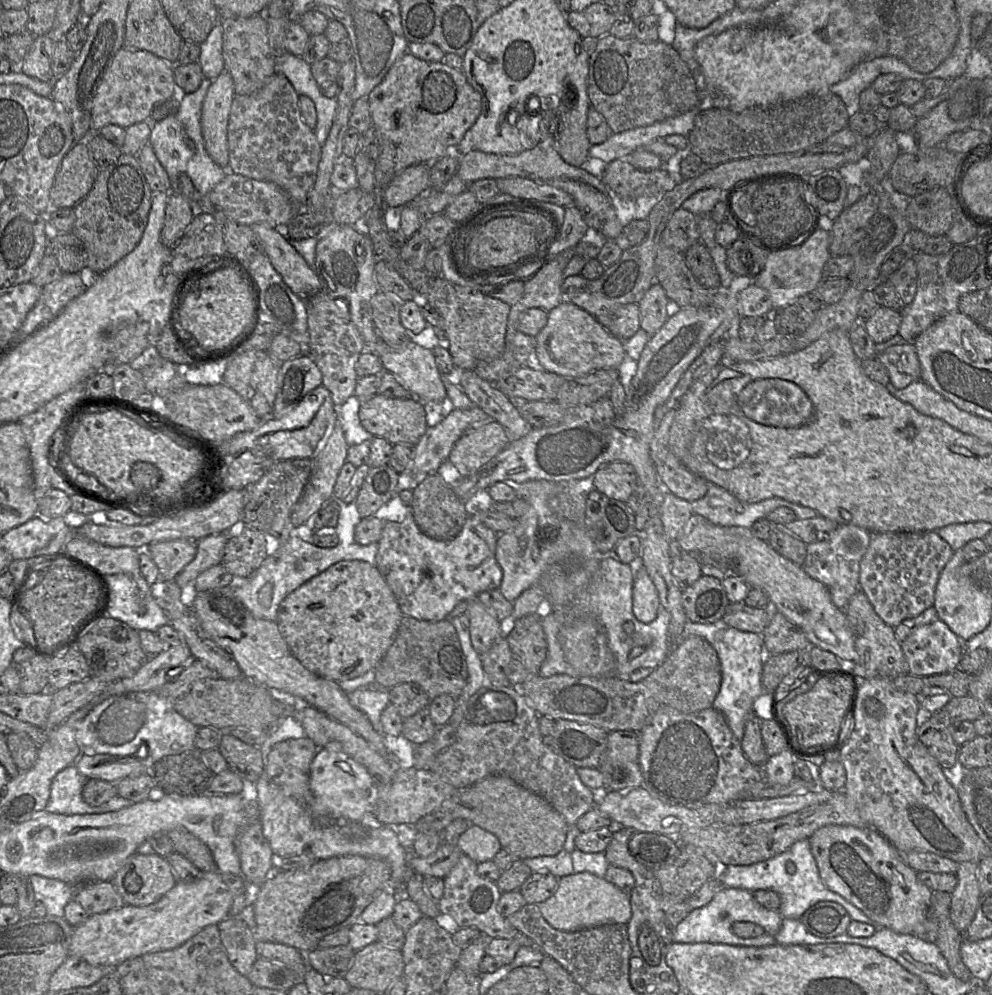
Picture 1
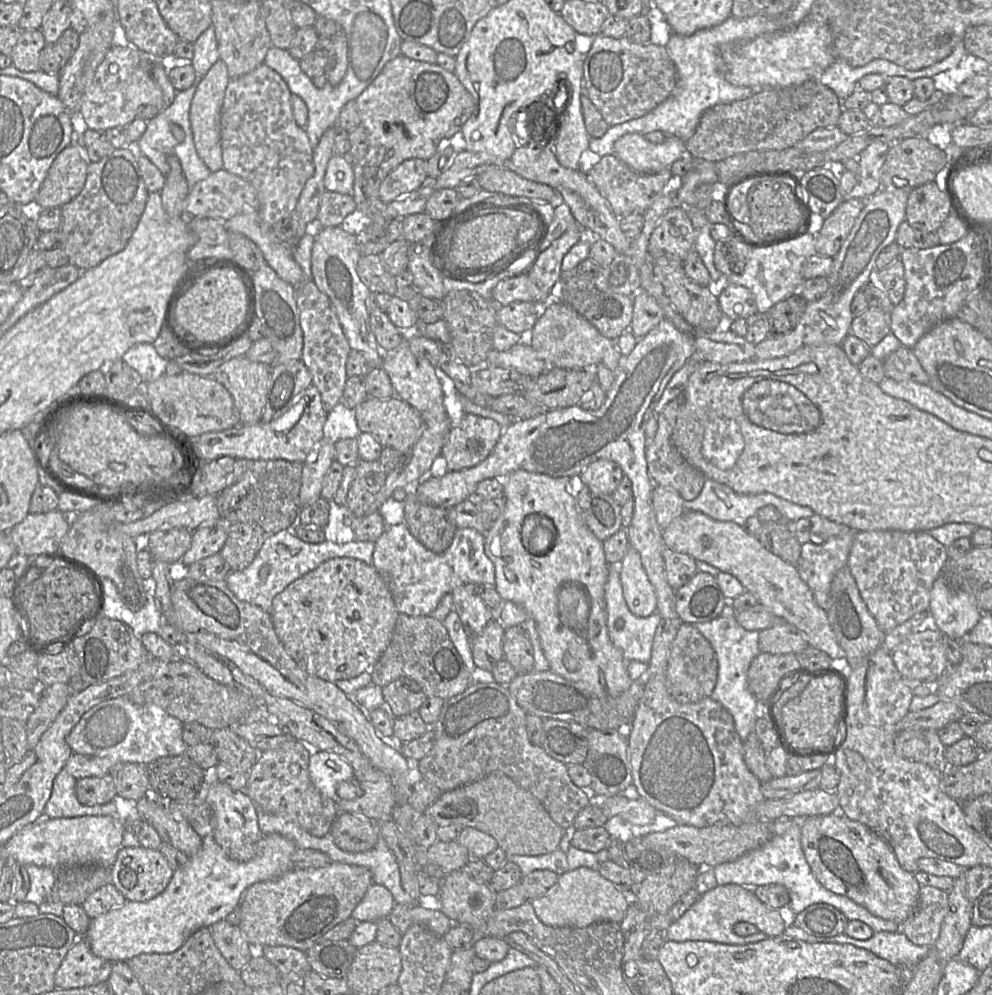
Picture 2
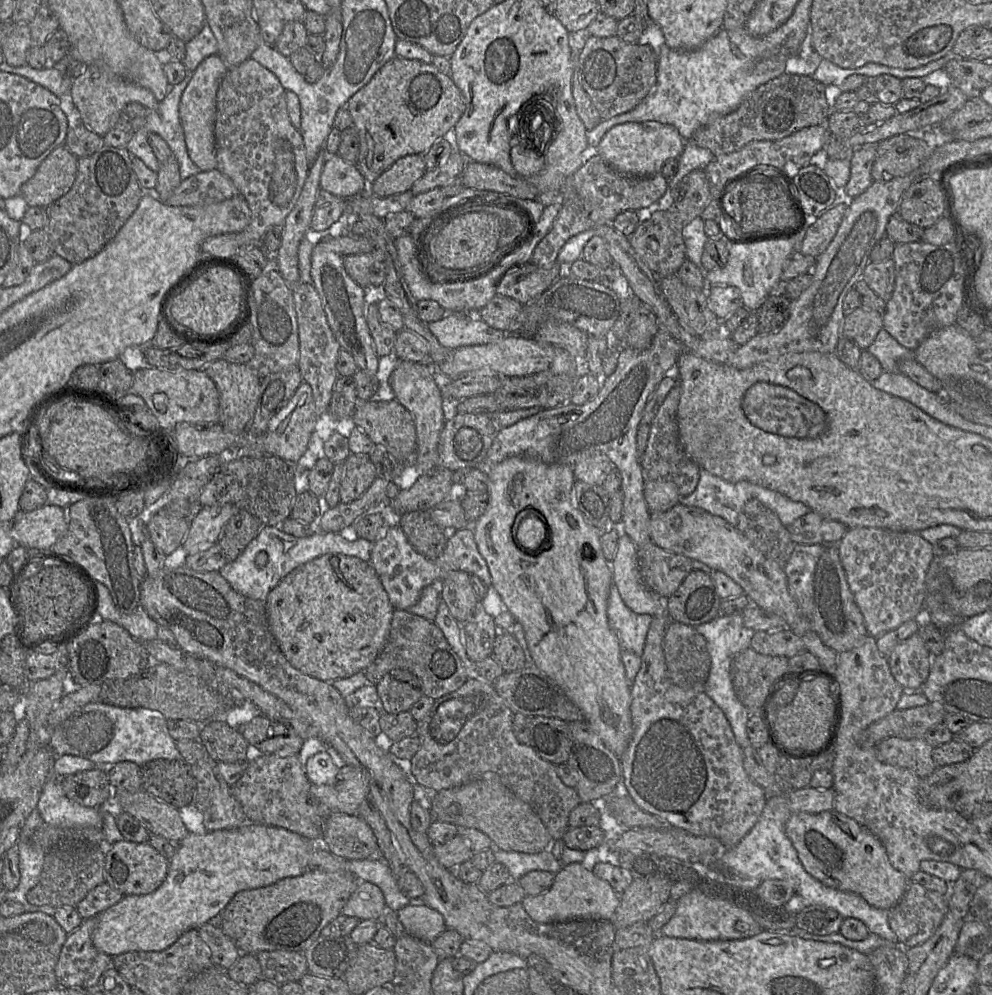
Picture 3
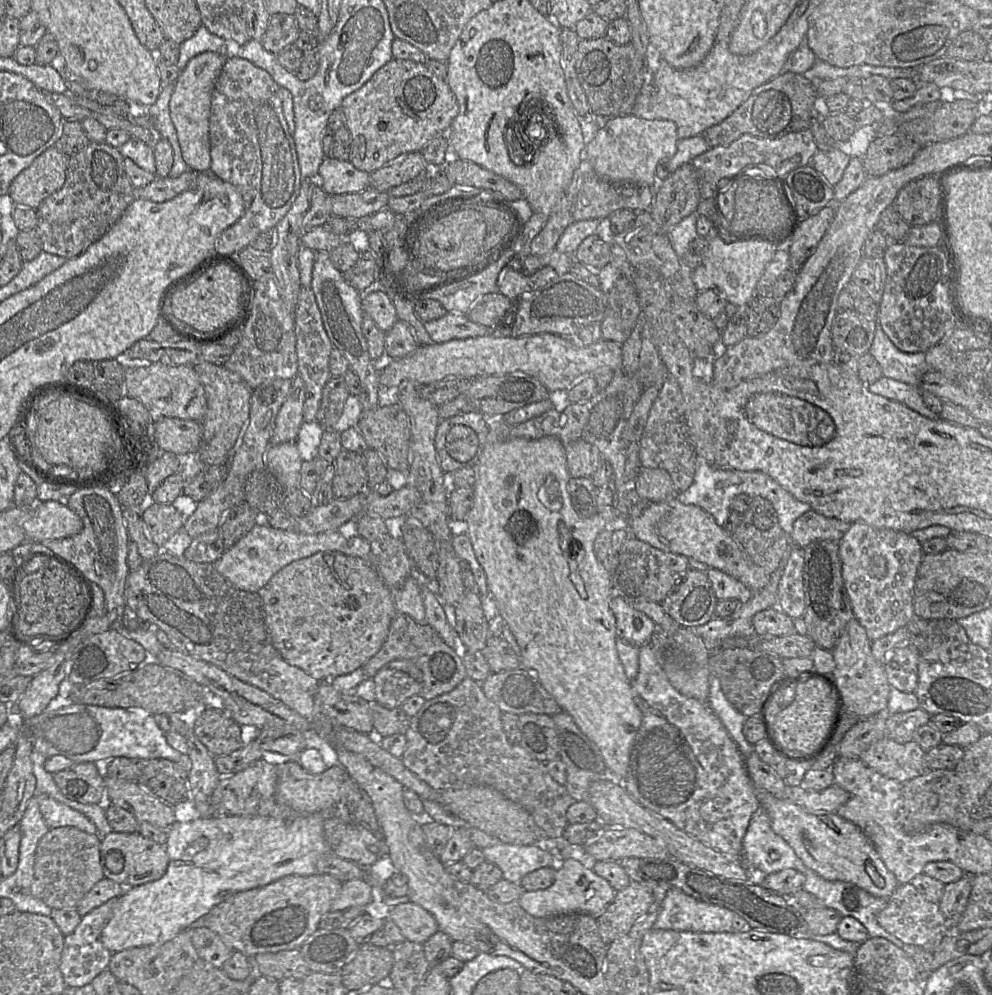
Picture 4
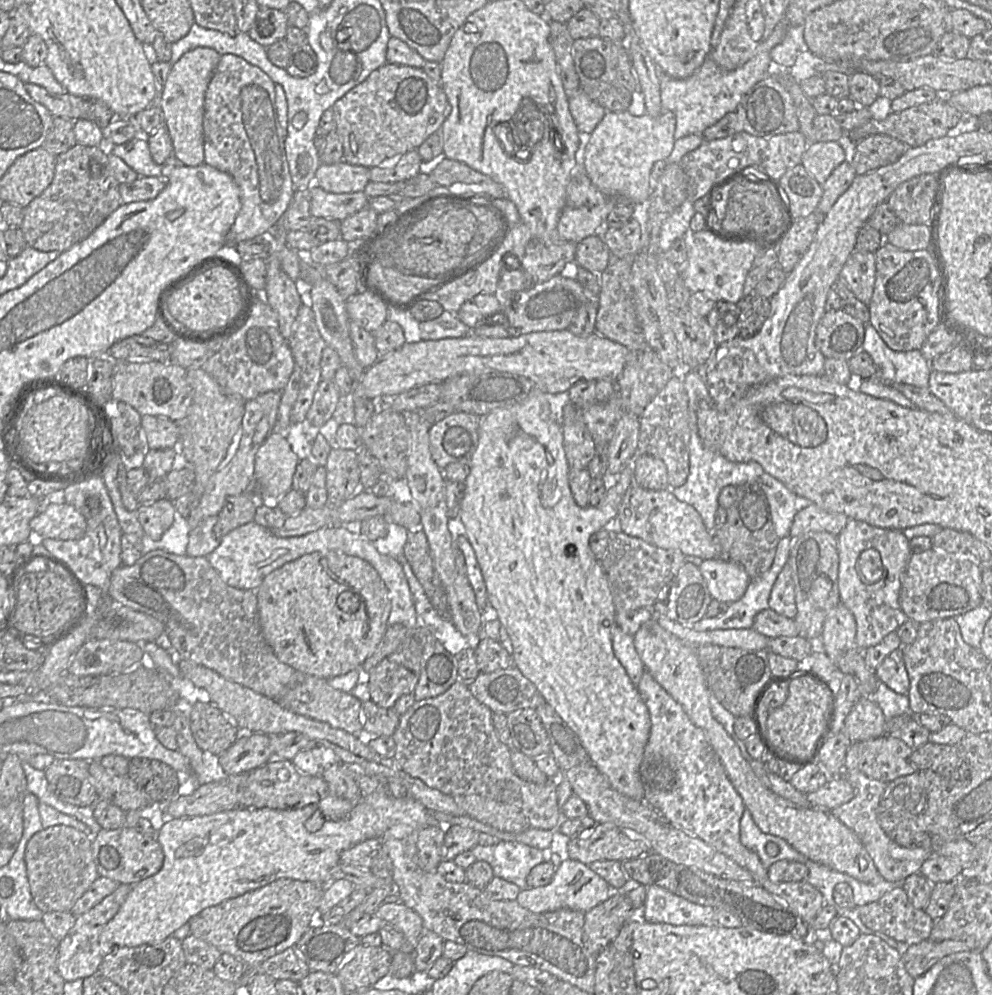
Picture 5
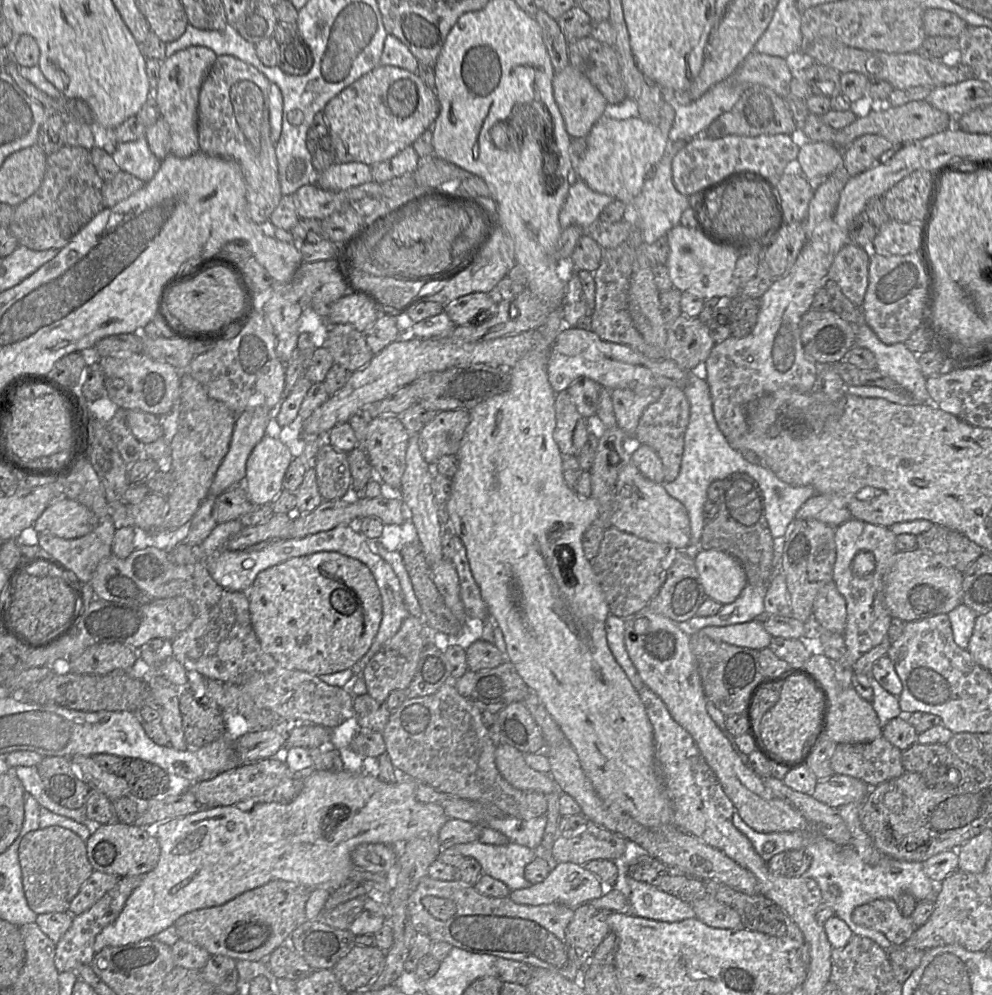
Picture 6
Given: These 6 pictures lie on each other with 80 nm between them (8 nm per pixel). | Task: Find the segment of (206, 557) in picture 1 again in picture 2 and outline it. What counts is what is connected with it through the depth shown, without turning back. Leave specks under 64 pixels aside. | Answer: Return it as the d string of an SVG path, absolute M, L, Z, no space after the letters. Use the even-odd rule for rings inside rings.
M220 518L213 525L203 525L192 532L191 545L182 557L185 566L203 558L220 553L228 536L230 525L227 520Z

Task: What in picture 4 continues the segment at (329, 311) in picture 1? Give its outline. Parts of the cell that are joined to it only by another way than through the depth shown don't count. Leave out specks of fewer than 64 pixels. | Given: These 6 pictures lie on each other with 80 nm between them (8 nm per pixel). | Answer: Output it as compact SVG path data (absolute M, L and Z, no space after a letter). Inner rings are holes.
M301 287L294 308L294 331L296 337L297 374L305 384L306 396L303 405L304 422L316 421L322 391L331 378L329 356L333 345L325 331L316 297L311 288Z

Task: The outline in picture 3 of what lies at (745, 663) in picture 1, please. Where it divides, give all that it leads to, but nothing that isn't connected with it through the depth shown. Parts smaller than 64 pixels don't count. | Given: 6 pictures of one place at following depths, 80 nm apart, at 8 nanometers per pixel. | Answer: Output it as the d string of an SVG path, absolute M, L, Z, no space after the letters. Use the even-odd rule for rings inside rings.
M742 612L731 615L719 614L709 622L697 625L695 628L707 640L711 657L710 672L708 679L703 686L703 691L725 714L739 746L745 748L752 745L746 730L750 713L739 701L734 692L730 667L735 655L750 647L750 642L755 634L755 631L744 626Z

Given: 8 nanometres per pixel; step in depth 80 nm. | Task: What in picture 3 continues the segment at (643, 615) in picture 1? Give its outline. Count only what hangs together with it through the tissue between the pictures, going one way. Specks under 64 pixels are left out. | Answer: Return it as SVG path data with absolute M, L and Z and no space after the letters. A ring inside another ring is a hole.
M625 532L619 535L617 551L610 564L612 583L618 588L623 602L629 609L653 617L666 612L664 599L657 597L642 582L637 547Z

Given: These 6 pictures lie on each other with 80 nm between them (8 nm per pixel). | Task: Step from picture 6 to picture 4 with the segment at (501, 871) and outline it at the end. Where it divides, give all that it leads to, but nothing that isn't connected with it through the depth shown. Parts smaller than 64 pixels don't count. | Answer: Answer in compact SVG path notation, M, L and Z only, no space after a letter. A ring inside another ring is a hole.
M494 841L482 849L486 861L497 865L505 880L521 885L525 875L539 868L552 867L555 858L535 845L511 845Z

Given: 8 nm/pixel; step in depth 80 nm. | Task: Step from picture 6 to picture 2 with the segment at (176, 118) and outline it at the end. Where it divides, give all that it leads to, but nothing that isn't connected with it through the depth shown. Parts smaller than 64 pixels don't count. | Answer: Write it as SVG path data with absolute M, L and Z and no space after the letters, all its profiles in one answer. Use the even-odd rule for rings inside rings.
M219 59L198 84L190 105L189 117L194 145L197 154L211 172L223 169L220 119L225 91L229 81L228 68L223 60Z

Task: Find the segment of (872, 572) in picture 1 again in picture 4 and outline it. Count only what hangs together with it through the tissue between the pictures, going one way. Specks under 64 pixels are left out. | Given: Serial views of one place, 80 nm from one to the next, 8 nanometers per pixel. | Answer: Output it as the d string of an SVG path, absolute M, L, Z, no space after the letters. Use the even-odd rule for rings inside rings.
M854 522L838 541L838 546L842 579L854 617L866 630L871 641L896 631L916 617L913 607L914 585L924 556L922 543L918 539L903 531ZM877 555L886 560L886 574L882 578L870 574L870 564Z

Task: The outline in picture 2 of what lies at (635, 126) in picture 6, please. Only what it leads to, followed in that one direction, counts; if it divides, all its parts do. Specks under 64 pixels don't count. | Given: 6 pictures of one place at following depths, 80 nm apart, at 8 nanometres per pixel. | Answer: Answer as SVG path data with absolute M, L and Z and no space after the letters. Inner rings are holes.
M629 133L614 143L614 155L628 167L640 174L658 173L683 156L689 155L685 142L668 135L664 142L651 143L643 135Z

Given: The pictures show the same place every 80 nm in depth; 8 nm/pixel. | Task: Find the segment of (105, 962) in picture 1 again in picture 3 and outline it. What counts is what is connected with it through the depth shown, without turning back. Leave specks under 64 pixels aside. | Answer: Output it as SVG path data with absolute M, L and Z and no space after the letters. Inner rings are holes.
M260 823L209 831L203 835L189 833L176 844L176 853L169 861L168 874L155 891L145 895L125 895L118 903L97 915L93 944L100 952L111 957L131 951L165 950L185 931L198 928L217 916L236 893L303 874L318 841L320 840L311 840L281 827Z

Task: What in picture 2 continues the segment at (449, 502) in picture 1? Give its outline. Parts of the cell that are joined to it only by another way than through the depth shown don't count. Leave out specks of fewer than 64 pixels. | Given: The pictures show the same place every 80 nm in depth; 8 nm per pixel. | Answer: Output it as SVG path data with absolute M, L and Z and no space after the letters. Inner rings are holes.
M414 492L404 501L404 513L409 531L428 550L440 554L451 545L458 528L448 519L447 509L421 503Z

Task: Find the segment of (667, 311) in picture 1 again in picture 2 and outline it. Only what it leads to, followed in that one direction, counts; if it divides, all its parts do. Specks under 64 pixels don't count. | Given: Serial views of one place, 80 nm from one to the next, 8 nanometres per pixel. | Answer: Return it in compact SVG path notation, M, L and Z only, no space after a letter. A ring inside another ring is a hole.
M639 291L633 299L633 316L629 331L641 339L663 319L664 312L657 301L645 291Z

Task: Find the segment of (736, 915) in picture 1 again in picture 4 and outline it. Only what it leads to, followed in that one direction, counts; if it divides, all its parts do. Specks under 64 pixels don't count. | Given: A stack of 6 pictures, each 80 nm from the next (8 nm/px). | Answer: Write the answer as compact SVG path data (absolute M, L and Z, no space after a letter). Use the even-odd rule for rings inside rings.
M670 888L659 904L653 928L707 933L733 932L732 923L736 915L724 907L699 901L678 888Z

